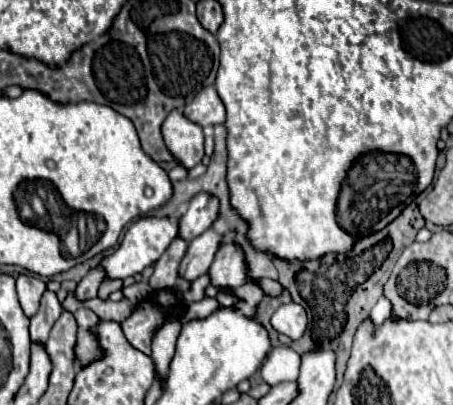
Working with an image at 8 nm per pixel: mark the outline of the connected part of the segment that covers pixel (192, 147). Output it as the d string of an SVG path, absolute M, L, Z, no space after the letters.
M173 110L163 126L161 134L169 154L183 168L193 168L203 158L203 128L187 120L179 110Z

